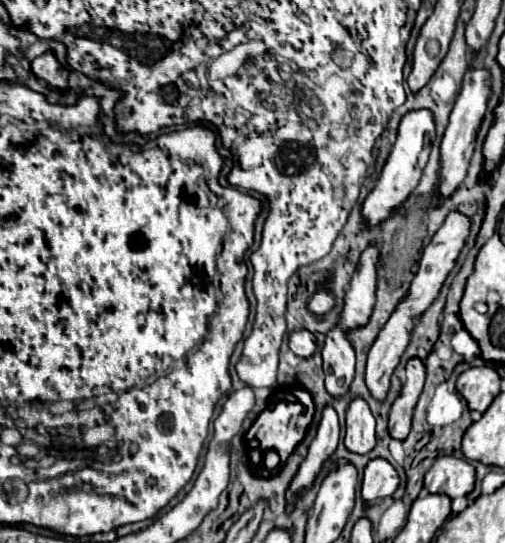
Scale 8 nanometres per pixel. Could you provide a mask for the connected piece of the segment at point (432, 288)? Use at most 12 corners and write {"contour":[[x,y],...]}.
{"contour":[[449,213],[407,297],[379,331],[365,385],[385,401],[411,329],[439,295],[471,229]]}

